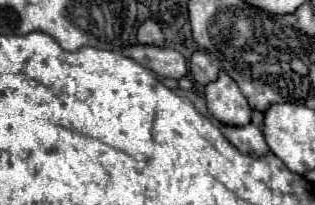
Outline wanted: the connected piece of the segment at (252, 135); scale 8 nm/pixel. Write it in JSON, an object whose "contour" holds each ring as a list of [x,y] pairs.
{"contour":[[[249,123],[245,127],[231,127],[231,125],[221,125],[221,131],[225,135],[225,139],[235,145],[241,153],[247,153],[251,157],[259,157],[265,155],[269,151],[263,133],[257,125]]]}

